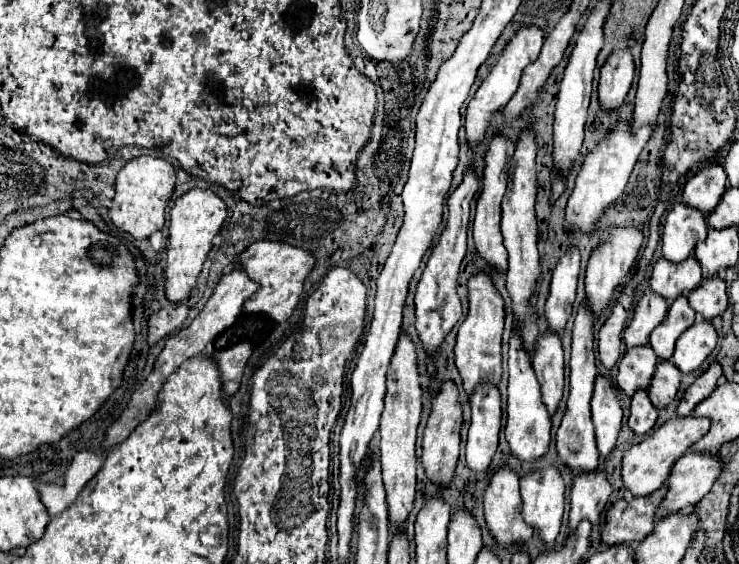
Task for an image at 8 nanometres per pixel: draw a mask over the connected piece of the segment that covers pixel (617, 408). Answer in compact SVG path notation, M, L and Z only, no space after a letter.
M597 376L595 380L595 390L591 398L591 418L595 424L597 450L605 458L615 448L623 420L621 404L615 396L615 390L611 388L611 382L605 376Z

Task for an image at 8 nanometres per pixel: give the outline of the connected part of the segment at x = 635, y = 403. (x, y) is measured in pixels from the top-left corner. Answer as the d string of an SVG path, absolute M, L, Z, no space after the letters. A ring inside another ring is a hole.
M637 390L631 398L631 414L629 414L629 428L635 434L647 434L657 420L657 410L651 404L647 390Z

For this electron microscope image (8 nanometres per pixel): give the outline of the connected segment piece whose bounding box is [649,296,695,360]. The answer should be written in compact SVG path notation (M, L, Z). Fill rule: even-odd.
M677 296L665 314L665 320L649 334L649 342L655 354L661 360L669 360L675 350L679 334L683 334L683 330L687 330L687 326L691 326L693 322L695 322L695 310L689 306L687 296Z

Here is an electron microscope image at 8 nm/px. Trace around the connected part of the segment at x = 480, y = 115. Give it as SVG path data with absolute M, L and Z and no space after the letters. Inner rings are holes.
M523 26L523 30L519 30L505 46L501 58L497 60L497 64L493 66L491 74L485 78L485 82L481 84L481 88L477 90L475 98L469 102L467 106L467 120L465 120L465 128L467 128L467 140L469 144L477 144L483 140L485 130L489 126L489 118L495 110L507 106L507 102L513 98L515 90L519 88L519 80L523 74L523 68L529 66L531 62L535 62L535 58L539 56L539 50L543 46L543 38L545 32L537 26Z

